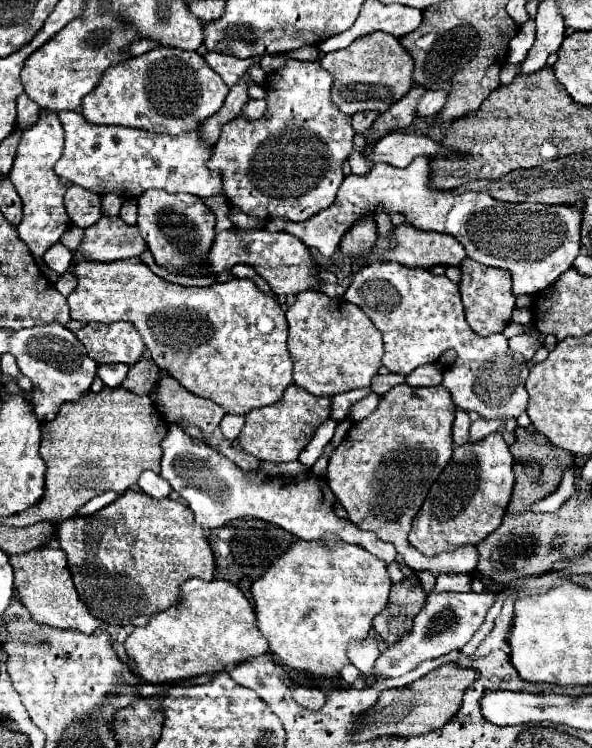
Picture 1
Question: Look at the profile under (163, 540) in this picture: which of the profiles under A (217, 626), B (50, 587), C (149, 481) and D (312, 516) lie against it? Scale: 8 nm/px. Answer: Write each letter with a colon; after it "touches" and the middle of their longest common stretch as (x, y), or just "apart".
A: touches (178, 598)
B: touches (75, 586)
C: touches (150, 496)
D: touches (192, 514)

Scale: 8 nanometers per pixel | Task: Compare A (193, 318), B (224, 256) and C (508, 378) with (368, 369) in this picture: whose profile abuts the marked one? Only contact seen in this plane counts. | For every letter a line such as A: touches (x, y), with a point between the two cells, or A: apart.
A: touches (287, 347)
B: touches (327, 294)
C: touches (372, 324)

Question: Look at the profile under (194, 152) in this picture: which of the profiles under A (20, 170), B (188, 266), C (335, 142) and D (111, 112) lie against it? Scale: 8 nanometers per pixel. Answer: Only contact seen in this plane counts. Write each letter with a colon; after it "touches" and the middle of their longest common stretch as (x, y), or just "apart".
A: touches (61, 152)
B: touches (169, 192)
C: touches (215, 171)
D: touches (133, 127)

